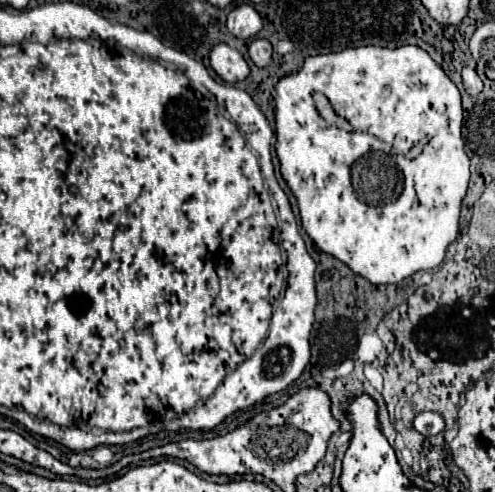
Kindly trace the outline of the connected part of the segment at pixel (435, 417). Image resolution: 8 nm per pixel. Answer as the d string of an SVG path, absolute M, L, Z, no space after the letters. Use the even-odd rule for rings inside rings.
M426 410L426 412L422 412L422 414L416 416L416 420L414 420L414 428L416 428L422 436L434 436L434 434L444 432L444 428L446 428L446 420L444 420L442 414L432 412L432 410Z

